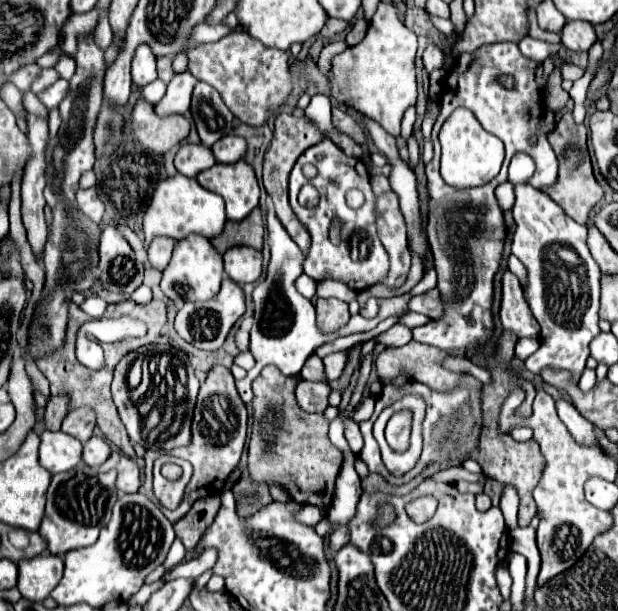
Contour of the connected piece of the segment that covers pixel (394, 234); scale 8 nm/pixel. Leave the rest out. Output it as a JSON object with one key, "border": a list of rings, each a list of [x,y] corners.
{"border":[[[386,192],[376,198],[376,228],[382,246],[390,256],[390,272],[382,284],[398,288],[406,280],[412,256],[408,252],[404,218],[400,216],[394,192]]]}

